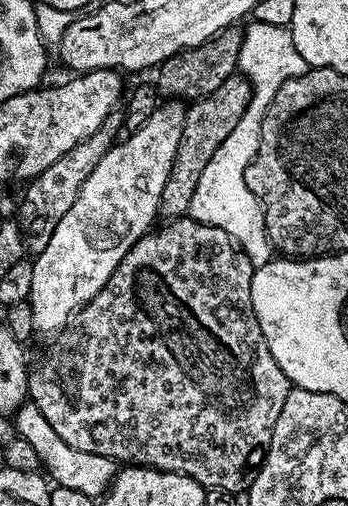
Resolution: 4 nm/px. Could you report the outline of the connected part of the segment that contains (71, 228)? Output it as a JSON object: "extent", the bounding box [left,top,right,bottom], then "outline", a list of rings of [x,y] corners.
{"extent":[29,101,186,336],"outline":[[[163,101],[138,131],[129,131],[111,150],[104,152],[100,164],[84,180],[76,204],[56,224],[48,248],[33,259],[29,301],[34,329],[39,335],[54,336],[67,329],[78,311],[108,284],[126,251],[150,233],[154,218],[159,217],[160,196],[164,196],[176,148],[180,148],[186,111],[181,101]]]}

